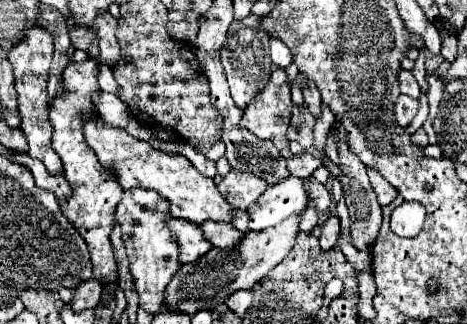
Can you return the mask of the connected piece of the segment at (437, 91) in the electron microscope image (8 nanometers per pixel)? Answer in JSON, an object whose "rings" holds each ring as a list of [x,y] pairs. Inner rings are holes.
{"rings":[[[434,75],[429,76],[429,89],[427,93],[429,117],[433,120],[439,112],[439,105],[443,98],[444,84]]]}

